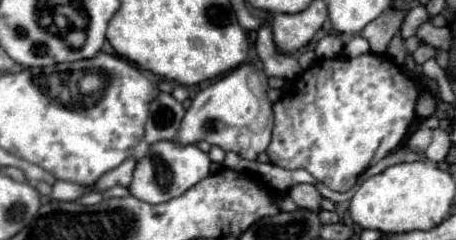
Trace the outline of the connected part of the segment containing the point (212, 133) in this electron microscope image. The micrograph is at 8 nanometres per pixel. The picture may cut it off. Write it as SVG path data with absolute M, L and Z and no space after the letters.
M241 64L217 82L203 88L191 102L191 108L181 120L181 128L173 138L179 144L195 144L207 140L219 148L233 150L247 160L255 160L257 154L265 152L273 130L273 110L267 96L267 76L253 64Z

